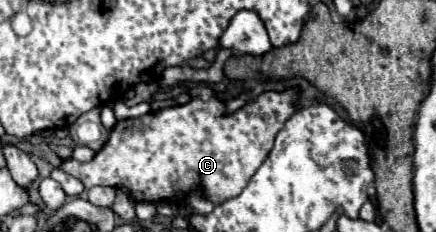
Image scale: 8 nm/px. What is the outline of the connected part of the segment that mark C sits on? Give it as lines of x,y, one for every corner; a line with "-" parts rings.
196,85
192,91
192,101
186,105
150,111
138,119
124,119
112,129
108,143
96,153
96,157
88,163
78,163
76,159
68,159
60,165
66,173
78,177
86,189
94,185
108,185
108,187
126,187
136,201
152,201
158,203
162,199
178,201
182,195
190,193
192,189
202,187
204,195
214,203
222,203
230,197
242,193
244,185
248,185
252,173
264,163
268,157
276,133
282,129
284,121
296,111
298,95
260,95
256,101
244,105
236,113
224,117
224,103
216,99
214,91
206,85

